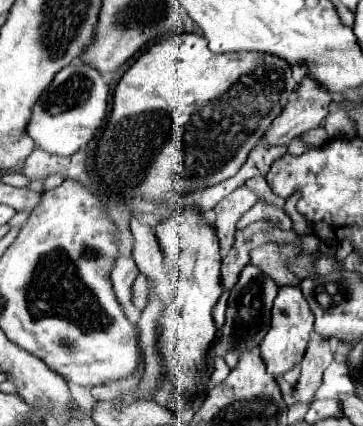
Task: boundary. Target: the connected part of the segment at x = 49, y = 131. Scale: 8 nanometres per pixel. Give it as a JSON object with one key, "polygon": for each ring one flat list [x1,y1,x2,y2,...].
{"polygon":[[72,63,56,73,50,87,40,95,36,105,32,107,30,123,26,125,26,133,34,139,34,143,54,155,74,155,78,149,86,147,94,133,104,123,108,111,108,85,102,75,86,63]]}

